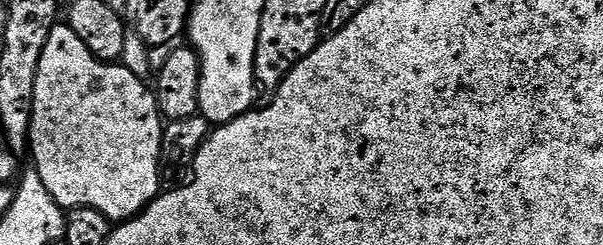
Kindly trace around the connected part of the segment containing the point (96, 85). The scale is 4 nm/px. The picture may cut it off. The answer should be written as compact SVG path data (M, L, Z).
M55 25L51 29L48 33L48 42L44 44L44 53L40 53L40 65L36 69L34 112L30 118L28 151L29 154L34 154L32 166L39 171L40 180L43 181L45 188L48 189L61 208L87 207L88 209L96 209L100 213L104 213L104 217L108 217L111 224L114 225L125 223L126 220L133 219L134 216L139 215L160 194L160 188L158 188L158 171L160 172L160 160L164 142L162 126L164 126L164 120L161 111L158 110L158 98L154 95L153 90L147 86L142 77L134 76L121 62L102 62L96 58L70 26Z

